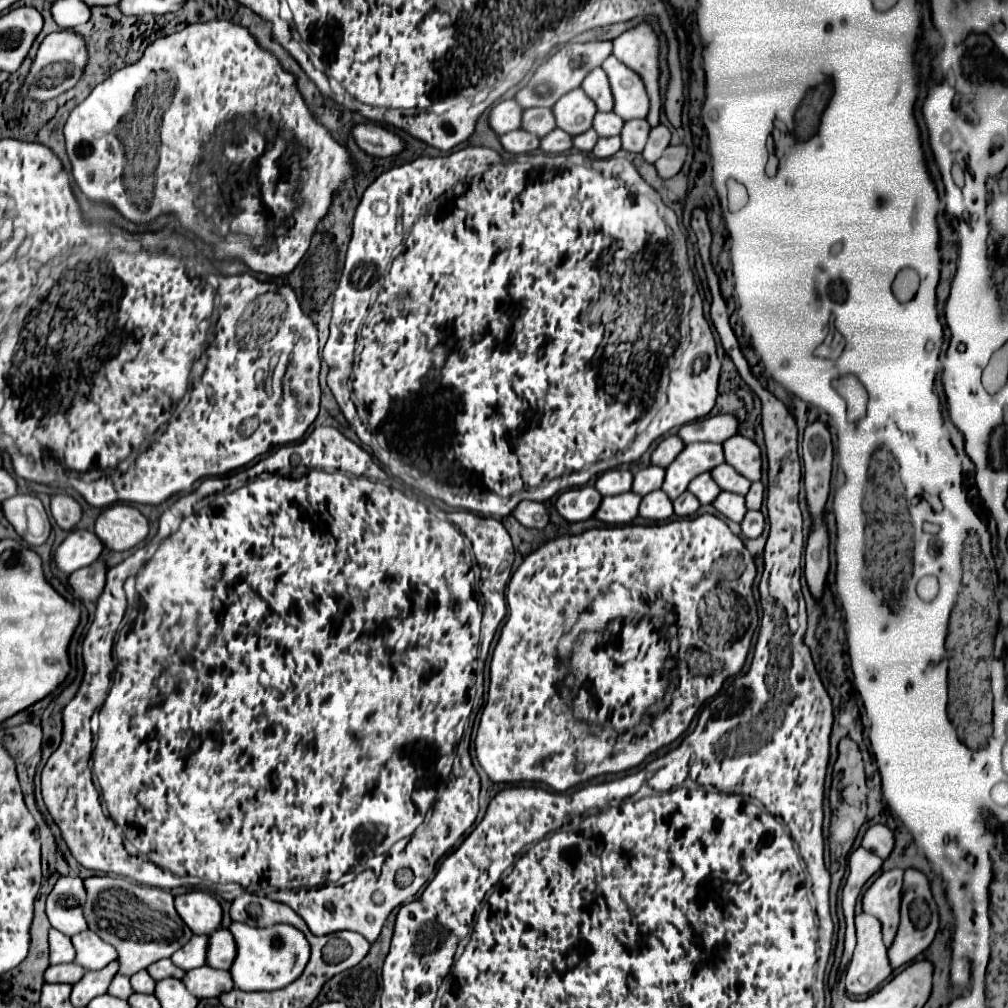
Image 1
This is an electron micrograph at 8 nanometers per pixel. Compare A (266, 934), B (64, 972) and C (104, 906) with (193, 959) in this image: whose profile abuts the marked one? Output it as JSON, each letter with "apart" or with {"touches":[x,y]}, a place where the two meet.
{"A":"apart","B":"apart","C":{"touches":[182,946]}}

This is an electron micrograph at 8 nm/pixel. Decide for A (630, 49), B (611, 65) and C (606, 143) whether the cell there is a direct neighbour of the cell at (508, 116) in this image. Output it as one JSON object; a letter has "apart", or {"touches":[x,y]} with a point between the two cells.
{"A":"apart","B":"apart","C":"apart"}

